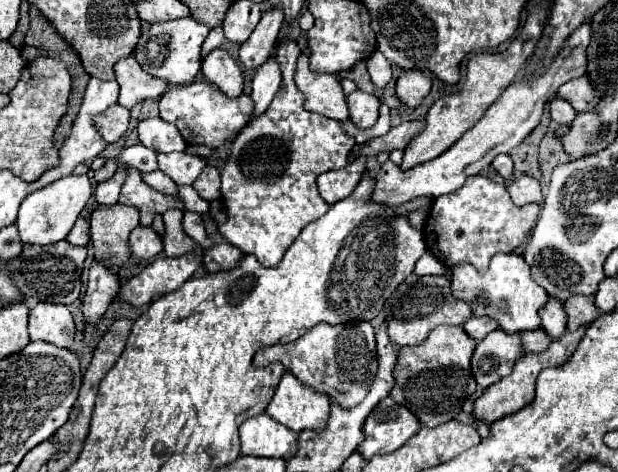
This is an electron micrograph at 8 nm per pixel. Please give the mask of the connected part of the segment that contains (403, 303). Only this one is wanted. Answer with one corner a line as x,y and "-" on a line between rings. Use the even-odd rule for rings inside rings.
427,275
415,279
413,285
411,279
401,283
389,297
389,307
385,315
389,323
387,333
391,341
399,347
405,347
405,345
421,345
429,337
429,333
439,325
463,325
471,317
471,305
451,295
451,281
447,277

